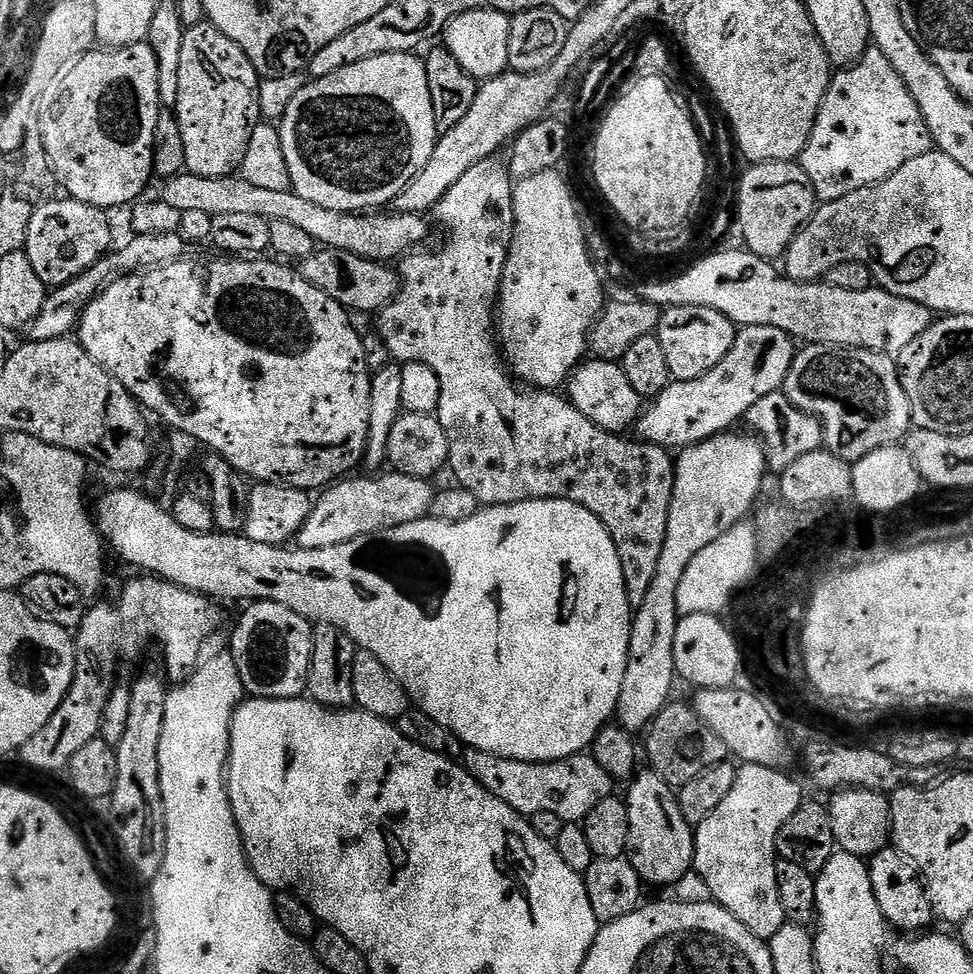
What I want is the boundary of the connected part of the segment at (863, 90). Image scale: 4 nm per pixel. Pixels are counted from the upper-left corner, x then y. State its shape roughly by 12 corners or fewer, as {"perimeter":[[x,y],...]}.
{"perimeter":[[869,46],[831,77],[799,171],[820,202],[869,188],[932,136]]}

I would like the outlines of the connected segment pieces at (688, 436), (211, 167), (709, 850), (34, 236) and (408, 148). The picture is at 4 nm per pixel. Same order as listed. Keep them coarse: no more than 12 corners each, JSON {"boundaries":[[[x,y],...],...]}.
{"boundaries":[[[741,327],[702,378],[672,380],[634,425],[683,450],[727,433],[785,387],[798,351]],[[212,24],[185,31],[174,109],[185,169],[243,165],[261,81]],[[740,764],[694,832],[707,895],[765,942],[786,923],[776,835],[802,808]],[[71,198],[34,210],[22,249],[49,289],[113,247],[101,209]],[[424,60],[309,79],[278,131],[291,191],[391,205],[438,136]]]}

